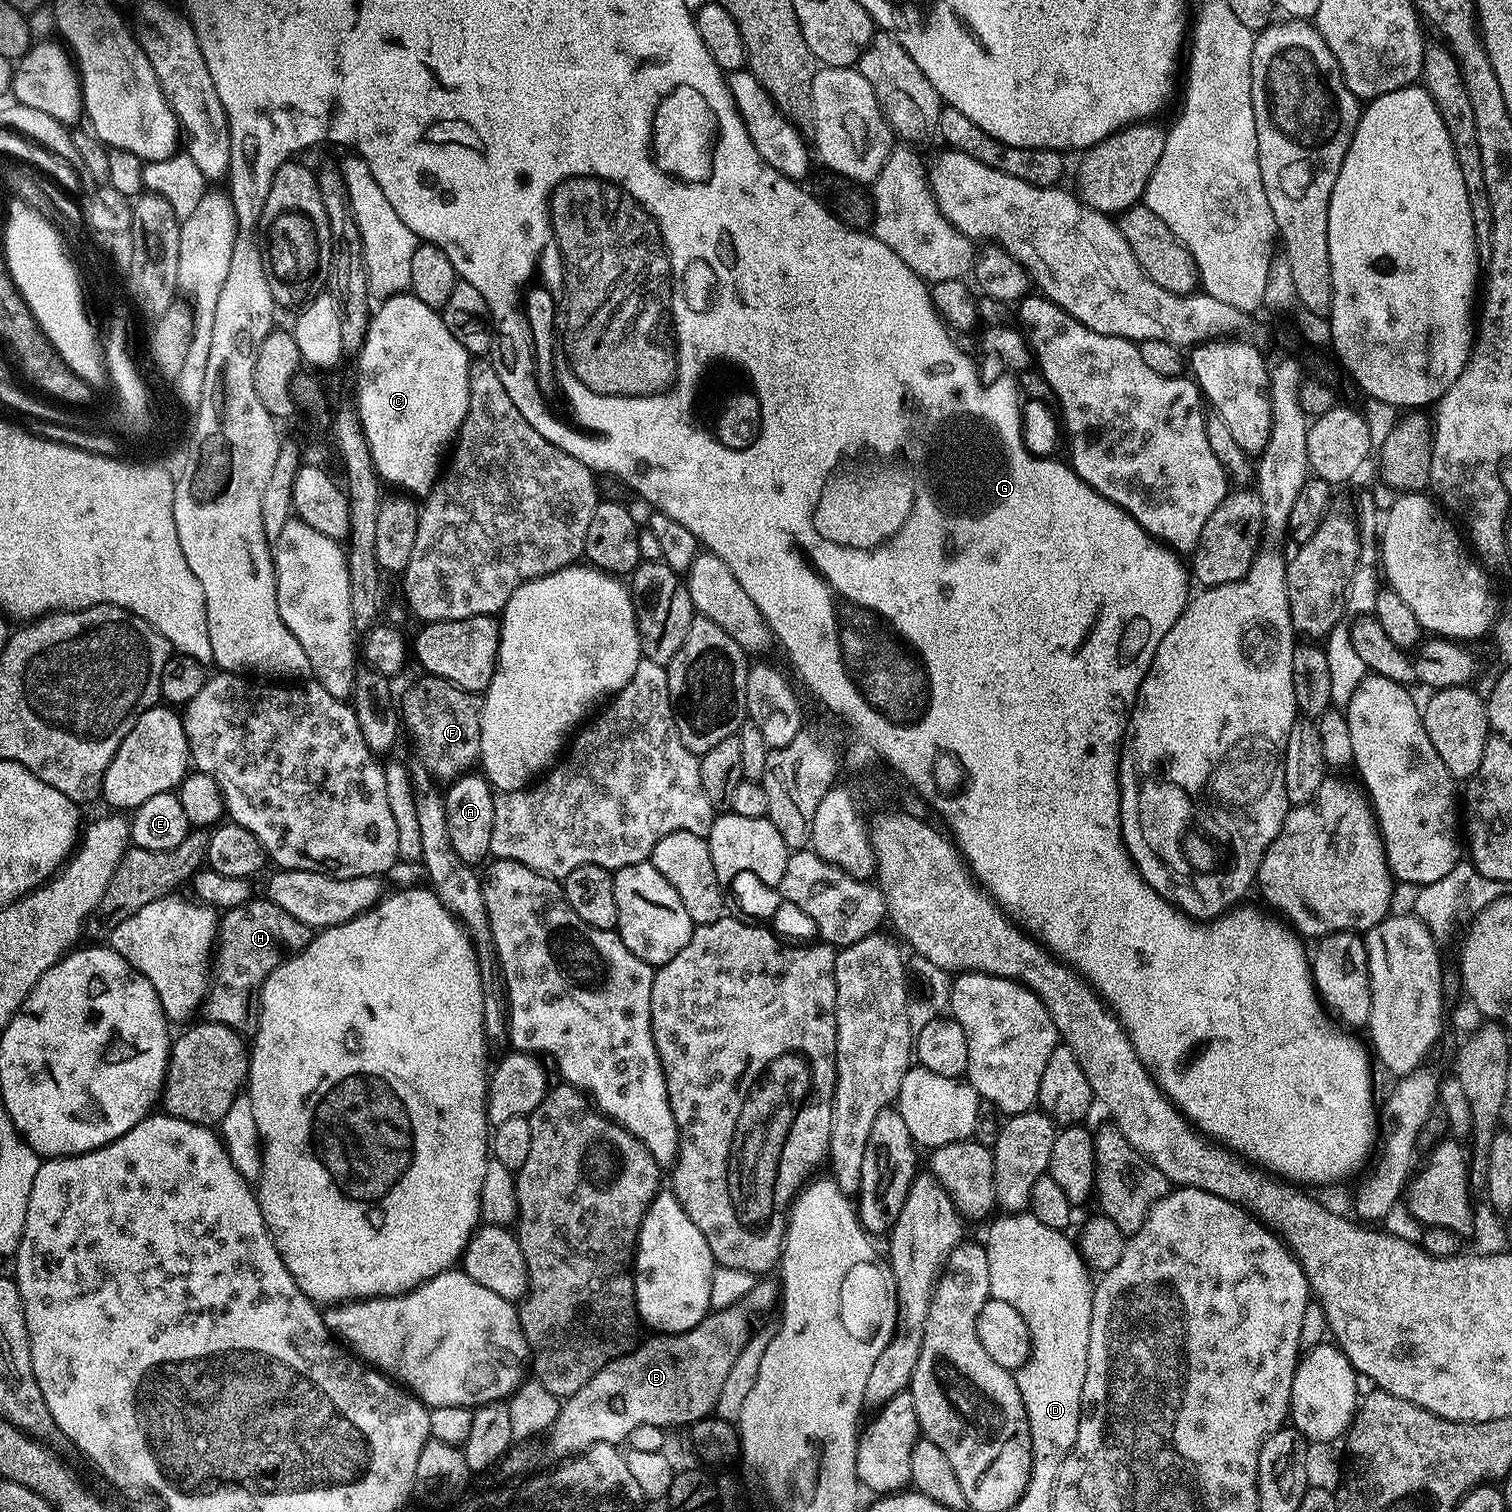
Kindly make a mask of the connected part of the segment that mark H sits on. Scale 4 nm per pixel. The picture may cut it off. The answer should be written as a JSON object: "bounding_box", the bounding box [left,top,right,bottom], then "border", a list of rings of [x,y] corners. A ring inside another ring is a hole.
{"bounding_box":[202,898,310,1034],"border":[[[251,898],[245,904],[227,909],[219,917],[214,955],[210,961],[210,983],[208,994],[204,997],[202,1012],[209,1021],[224,1023],[237,1032],[244,1034],[250,1026],[255,1025],[258,1016],[254,1009],[258,1004],[258,990],[264,985],[264,979],[276,969],[283,960],[300,951],[308,945],[310,930],[298,918],[282,910],[266,898]]]}

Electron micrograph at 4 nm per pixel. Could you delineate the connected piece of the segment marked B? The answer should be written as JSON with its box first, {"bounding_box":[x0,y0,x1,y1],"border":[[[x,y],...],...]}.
{"bounding_box":[547,1302,754,1461],"border":[[[737,1302],[717,1307],[685,1332],[649,1335],[649,1340],[641,1339],[631,1352],[602,1366],[582,1390],[561,1403],[556,1421],[547,1429],[553,1461],[575,1456],[598,1442],[623,1445],[630,1430],[643,1424],[671,1430],[713,1415],[730,1368],[754,1328],[744,1306]]]}

